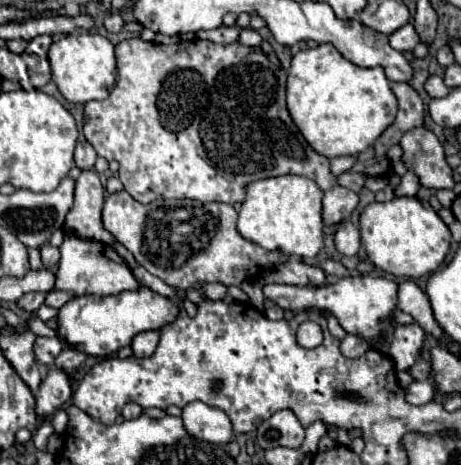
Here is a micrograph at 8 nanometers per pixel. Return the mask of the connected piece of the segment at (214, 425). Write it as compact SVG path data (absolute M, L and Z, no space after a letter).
M191 402L183 408L183 424L189 434L213 442L213 444L227 444L233 436L231 420L219 408L211 408L203 402Z

